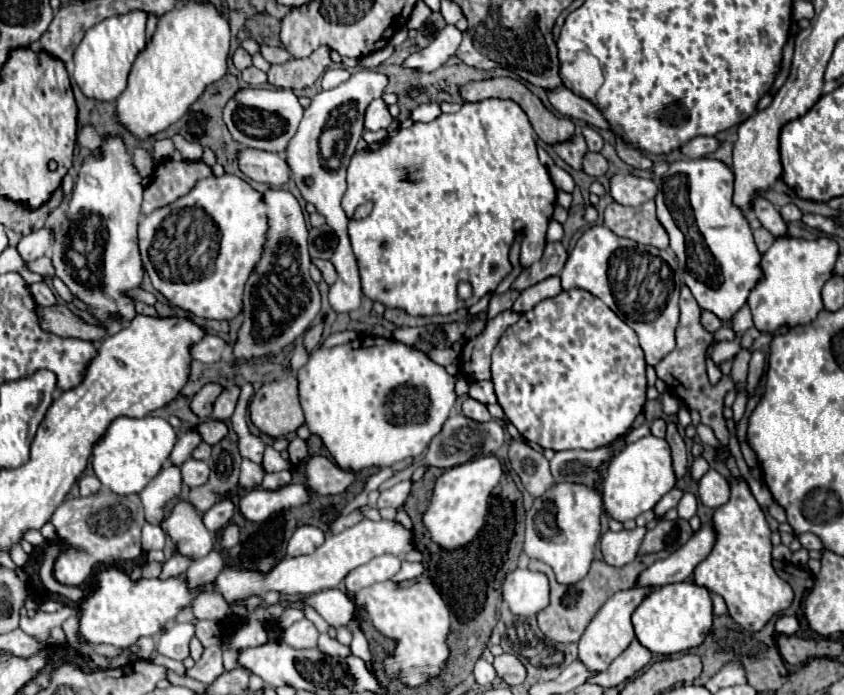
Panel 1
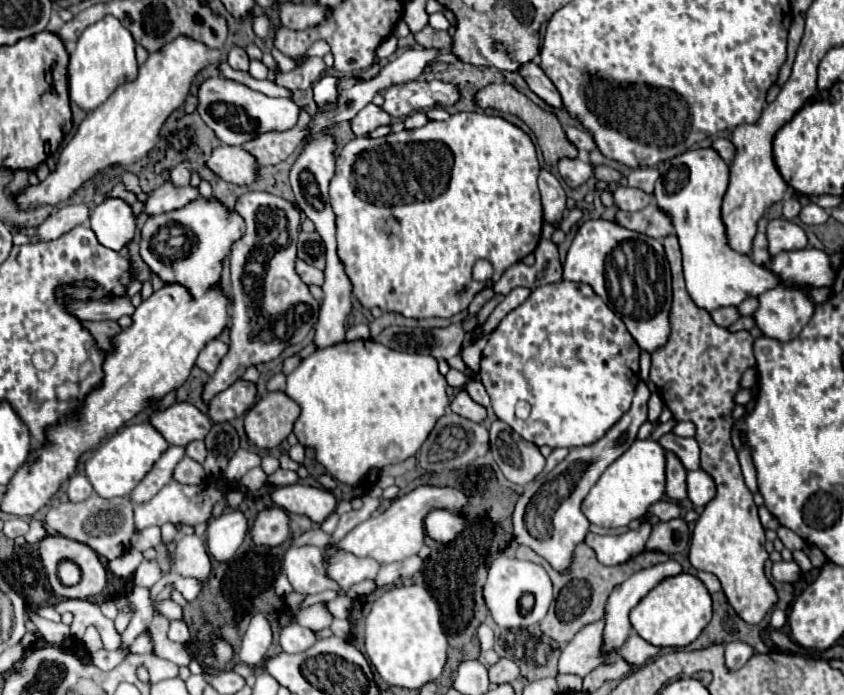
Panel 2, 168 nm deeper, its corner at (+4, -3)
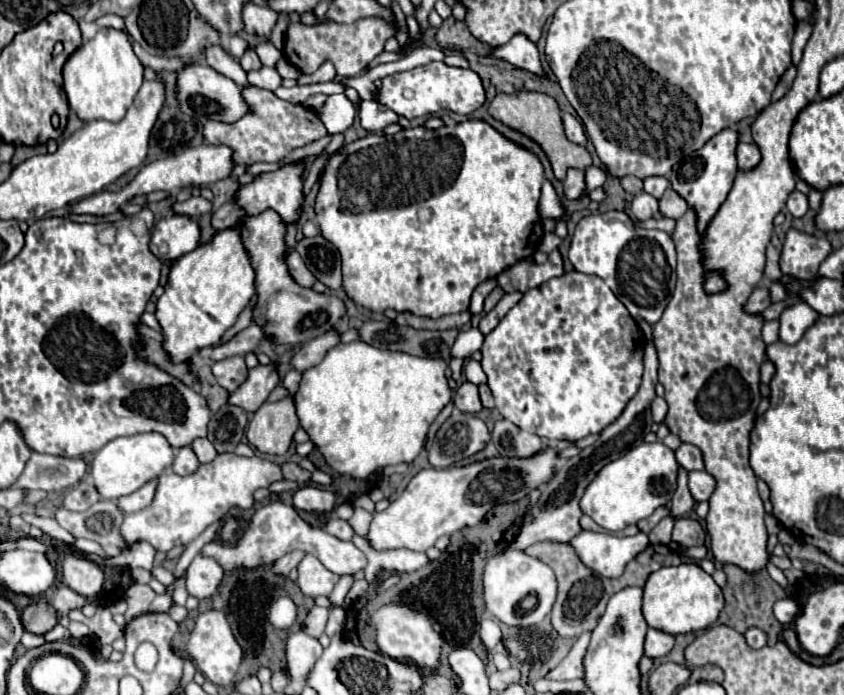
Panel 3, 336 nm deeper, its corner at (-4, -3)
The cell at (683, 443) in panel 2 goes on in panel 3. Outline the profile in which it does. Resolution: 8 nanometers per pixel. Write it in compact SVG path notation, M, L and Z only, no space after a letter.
M681 443L679 449L675 451L677 461L681 467L685 467L687 471L695 471L695 469L703 469L703 455L701 449L697 449L697 445L691 443Z

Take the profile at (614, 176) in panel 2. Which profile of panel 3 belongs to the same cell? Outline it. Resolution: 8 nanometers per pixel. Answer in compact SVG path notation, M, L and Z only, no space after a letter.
M625 175L625 177L621 177L619 181L621 181L621 187L623 187L627 193L633 193L633 195L637 195L637 193L641 193L641 191L643 191L643 181L641 181L639 177Z

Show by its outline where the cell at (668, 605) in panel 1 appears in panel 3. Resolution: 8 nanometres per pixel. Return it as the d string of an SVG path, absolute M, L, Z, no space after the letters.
M681 563L677 567L661 567L651 573L643 587L643 617L649 627L669 635L685 635L707 629L717 621L723 609L721 587L699 565Z

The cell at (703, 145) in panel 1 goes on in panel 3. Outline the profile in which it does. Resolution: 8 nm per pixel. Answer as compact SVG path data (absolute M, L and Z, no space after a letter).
M739 143L737 145L737 161L739 161L739 169L751 169L759 163L761 153L755 145L751 143Z

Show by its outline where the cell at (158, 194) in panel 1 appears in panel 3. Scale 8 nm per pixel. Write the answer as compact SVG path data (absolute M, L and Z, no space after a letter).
M201 195L199 197L191 197L183 203L175 201L173 203L173 211L177 211L179 215L189 215L189 217L199 217L203 213L209 213L211 211L211 201L203 199Z

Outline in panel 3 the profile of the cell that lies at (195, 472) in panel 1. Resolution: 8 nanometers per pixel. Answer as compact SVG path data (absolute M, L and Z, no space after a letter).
M183 447L175 453L175 461L173 461L173 471L177 475L189 475L189 473L195 473L199 469L199 461L193 453L191 447Z

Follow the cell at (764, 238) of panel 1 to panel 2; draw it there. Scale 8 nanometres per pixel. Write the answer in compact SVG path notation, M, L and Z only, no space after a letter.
M757 233L755 241L753 241L753 251L751 251L751 259L755 265L765 267L769 263L769 251L767 251L767 237L763 233Z

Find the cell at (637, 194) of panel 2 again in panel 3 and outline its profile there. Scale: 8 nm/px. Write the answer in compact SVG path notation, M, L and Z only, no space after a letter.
M637 193L631 201L631 211L637 219L649 219L657 215L657 199L651 197L649 193Z

